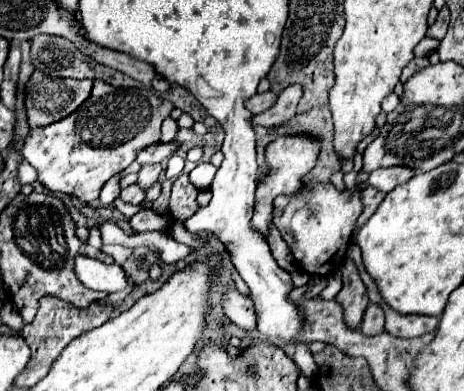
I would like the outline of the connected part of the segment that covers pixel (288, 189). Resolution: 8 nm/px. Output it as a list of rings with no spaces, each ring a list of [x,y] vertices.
[[[296,133],[296,135],[282,135],[276,137],[268,147],[266,147],[266,167],[268,171],[264,173],[262,181],[256,187],[256,205],[252,213],[252,227],[260,231],[264,237],[268,237],[270,225],[272,225],[272,215],[274,215],[274,199],[280,195],[296,195],[304,187],[306,175],[316,167],[320,155],[320,139],[306,135],[306,133]]]

